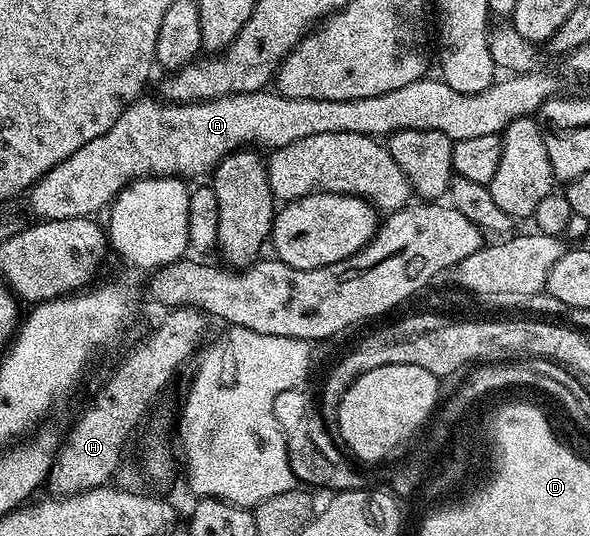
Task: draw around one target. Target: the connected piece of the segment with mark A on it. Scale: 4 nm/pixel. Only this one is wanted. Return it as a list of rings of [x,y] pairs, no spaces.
[[[536,70],[524,74],[511,74],[506,78],[507,80],[500,79],[481,93],[458,93],[457,90],[447,84],[444,84],[442,79],[424,78],[417,82],[409,82],[409,86],[401,86],[401,90],[389,90],[389,94],[377,94],[376,96],[370,96],[369,98],[357,98],[356,100],[317,100],[317,99],[289,99],[287,96],[280,96],[279,93],[264,90],[262,92],[246,92],[243,95],[225,95],[219,99],[200,100],[197,103],[189,104],[172,104],[163,100],[147,100],[148,98],[140,98],[127,107],[117,118],[117,122],[110,127],[105,135],[98,138],[93,138],[92,142],[87,142],[85,146],[80,150],[75,151],[65,159],[65,161],[58,163],[57,166],[51,167],[45,175],[38,180],[37,183],[28,191],[27,199],[29,198],[29,206],[32,212],[38,219],[44,220],[64,220],[65,218],[75,217],[92,217],[96,215],[95,212],[101,208],[106,209],[118,195],[119,191],[126,188],[134,180],[147,179],[148,176],[174,176],[181,178],[188,178],[187,176],[199,176],[205,172],[210,173],[216,165],[220,163],[230,152],[240,151],[246,146],[259,144],[261,146],[269,146],[268,149],[274,150],[277,148],[284,148],[287,145],[291,145],[295,141],[299,141],[301,138],[311,137],[313,134],[319,133],[337,133],[337,132],[352,132],[353,134],[365,134],[366,136],[373,136],[376,138],[386,138],[391,135],[392,132],[400,132],[402,128],[408,128],[409,130],[437,130],[441,134],[445,134],[451,141],[464,140],[465,138],[481,138],[484,134],[493,134],[499,136],[503,129],[509,127],[513,121],[522,120],[524,118],[531,118],[538,113],[539,109],[543,107],[543,104],[550,100],[552,96],[556,95],[557,88],[555,88],[555,80],[551,76],[546,76],[543,70]]]

